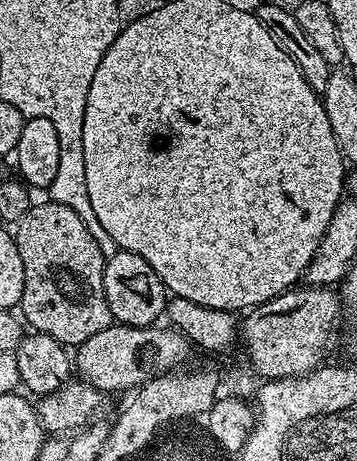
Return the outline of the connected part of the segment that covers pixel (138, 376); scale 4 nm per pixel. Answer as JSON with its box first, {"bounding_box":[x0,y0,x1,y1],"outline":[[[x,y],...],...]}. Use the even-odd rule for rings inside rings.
{"bounding_box":[74,325,190,393],"outline":[[[113,325],[94,333],[74,351],[74,367],[79,378],[96,387],[101,393],[108,391],[135,392],[151,379],[175,372],[185,366],[190,344],[179,331],[171,326],[153,325],[150,327],[125,327]]]}

